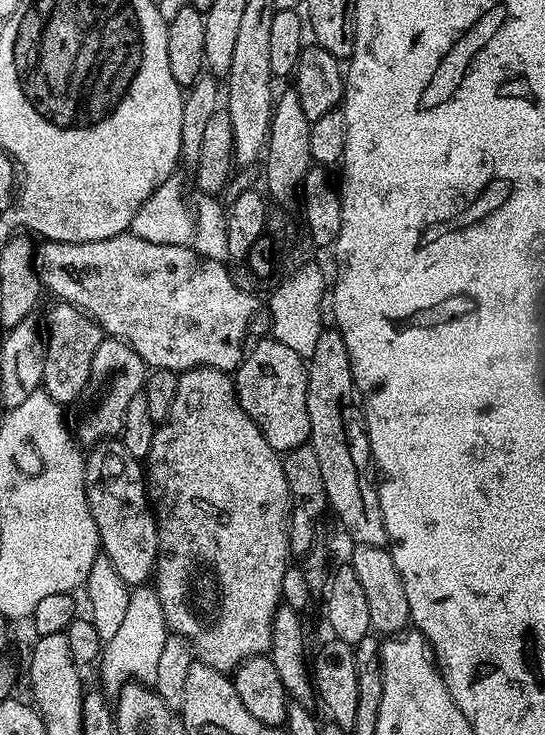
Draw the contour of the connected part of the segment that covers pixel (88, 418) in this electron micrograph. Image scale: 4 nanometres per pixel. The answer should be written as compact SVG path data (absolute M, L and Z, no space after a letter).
M105 338L98 350L94 350L94 362L90 362L90 378L75 409L75 439L81 445L91 446L100 443L101 440L119 437L124 431L126 406L130 406L130 398L134 398L134 394L142 391L145 379L144 359L124 340Z

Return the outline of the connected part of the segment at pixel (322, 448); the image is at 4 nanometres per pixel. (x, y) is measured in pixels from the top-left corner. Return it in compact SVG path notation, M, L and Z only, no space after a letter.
M328 326L318 335L314 352L306 360L308 385L306 386L306 410L310 414L310 443L318 454L318 466L322 470L322 482L326 482L328 507L331 515L340 519L344 532L356 546L385 547L388 544L386 522L382 518L382 506L377 485L368 477L372 452L368 449L368 434L361 409L352 401L352 367L346 354L342 334Z

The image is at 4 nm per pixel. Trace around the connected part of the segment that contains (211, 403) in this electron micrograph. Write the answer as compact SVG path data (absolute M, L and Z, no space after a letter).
M190 368L177 375L178 390L174 394L174 402L170 406L170 414L154 434L154 442L150 442L150 454L146 458L146 491L150 507L156 518L156 566L154 569L154 587L162 614L166 618L169 629L191 646L195 659L201 664L209 664L214 670L228 674L251 656L263 656L271 646L271 626L275 612L281 606L282 574L290 567L288 550L288 529L286 521L290 516L290 501L286 474L281 453L275 452L266 442L262 430L240 408L236 397L236 385L233 377L216 368Z

